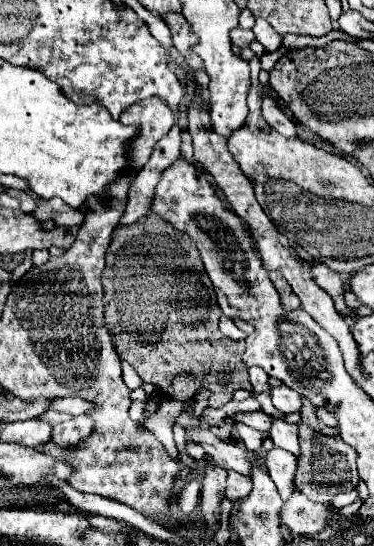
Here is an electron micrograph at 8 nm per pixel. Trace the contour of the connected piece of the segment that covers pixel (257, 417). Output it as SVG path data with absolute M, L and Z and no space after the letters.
M255 410L255 412L237 412L233 416L229 416L229 420L233 422L243 422L255 430L263 430L267 432L269 430L269 424L271 424L271 416L261 412L261 410Z

